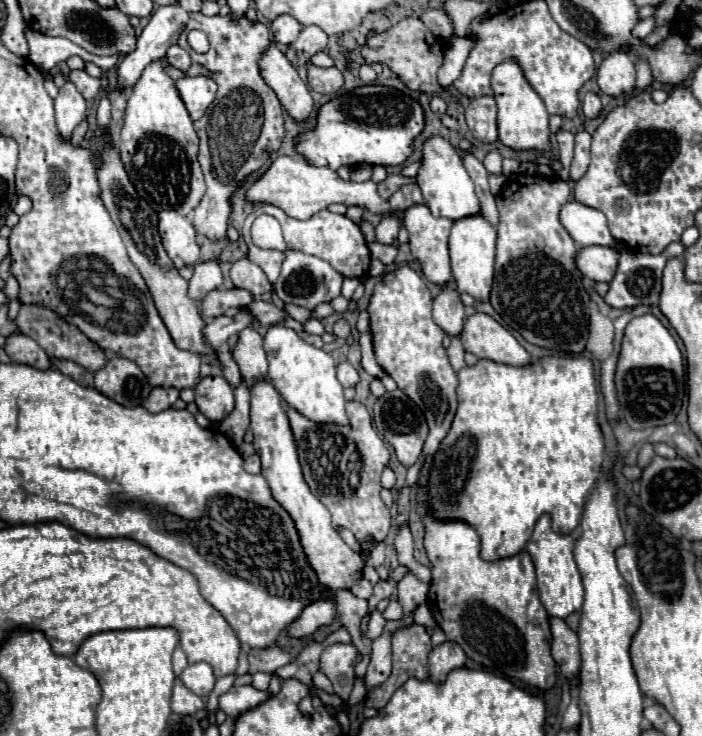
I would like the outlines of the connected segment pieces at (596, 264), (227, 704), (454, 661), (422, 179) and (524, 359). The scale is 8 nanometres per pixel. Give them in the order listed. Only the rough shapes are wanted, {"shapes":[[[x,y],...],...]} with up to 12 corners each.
{"shapes":[[[606,246],[578,252],[582,276],[610,282],[616,274],[618,252]],[[251,685],[232,686],[218,698],[230,718],[260,706],[268,691]],[[444,642],[430,652],[432,682],[466,664],[464,650]],[[426,140],[418,186],[434,216],[480,214],[458,150]],[[482,312],[464,322],[466,352],[510,366],[532,362],[520,342]]]}

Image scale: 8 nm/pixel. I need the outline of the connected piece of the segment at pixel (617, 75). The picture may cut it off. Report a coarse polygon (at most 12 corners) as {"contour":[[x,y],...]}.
{"contour":[[614,52],[598,68],[598,86],[612,98],[636,90],[628,54]]}

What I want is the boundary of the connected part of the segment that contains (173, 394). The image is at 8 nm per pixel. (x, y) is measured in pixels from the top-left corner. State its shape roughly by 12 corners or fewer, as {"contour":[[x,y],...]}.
{"contour":[[152,388],[148,412],[164,412],[178,400],[176,388]]}

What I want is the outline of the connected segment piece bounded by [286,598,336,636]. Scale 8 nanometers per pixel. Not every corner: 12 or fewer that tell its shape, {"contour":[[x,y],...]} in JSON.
{"contour":[[332,598],[304,608],[286,630],[292,636],[314,634],[336,618]]}

